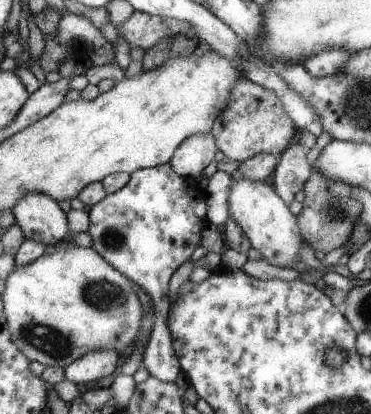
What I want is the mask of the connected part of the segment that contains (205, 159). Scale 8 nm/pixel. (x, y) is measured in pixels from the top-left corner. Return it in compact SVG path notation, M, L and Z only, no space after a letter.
M200 133L184 139L169 160L176 174L195 177L220 156L212 133Z

